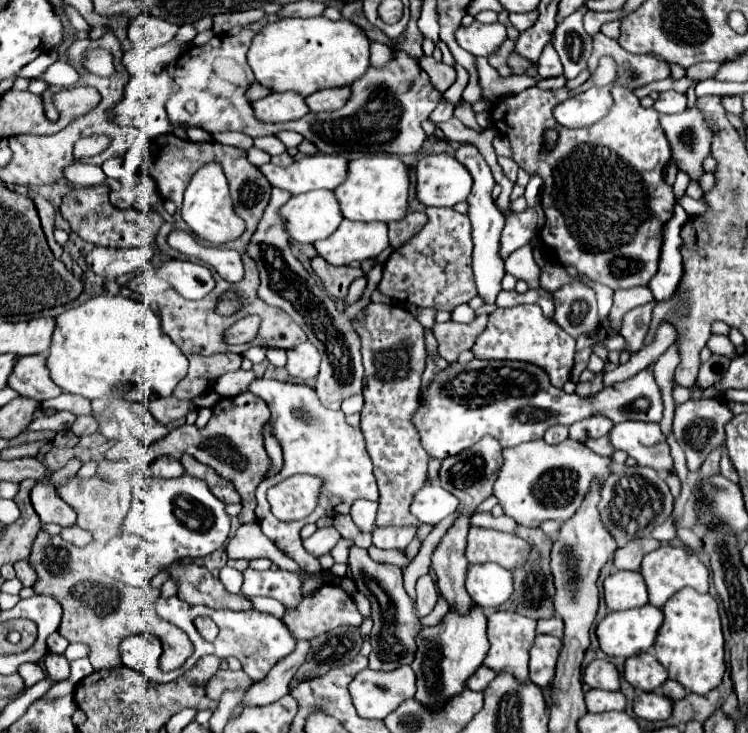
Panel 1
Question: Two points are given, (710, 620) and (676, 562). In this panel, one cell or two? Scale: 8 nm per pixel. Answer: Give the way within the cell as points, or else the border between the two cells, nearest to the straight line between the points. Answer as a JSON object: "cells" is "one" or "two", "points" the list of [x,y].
{"cells":"two","points":[[662,608],[668,602],[668,599],[671,599],[672,595],[675,595],[680,589],[692,588],[698,591],[698,593],[703,594],[709,592]]}

